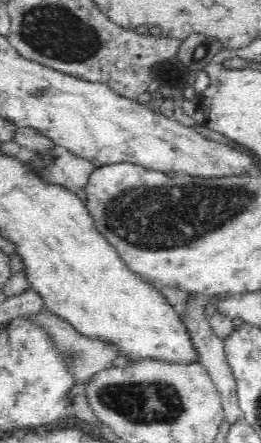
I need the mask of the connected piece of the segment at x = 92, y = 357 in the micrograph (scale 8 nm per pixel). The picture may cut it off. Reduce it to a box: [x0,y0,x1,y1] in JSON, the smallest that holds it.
[24,310,120,385]

